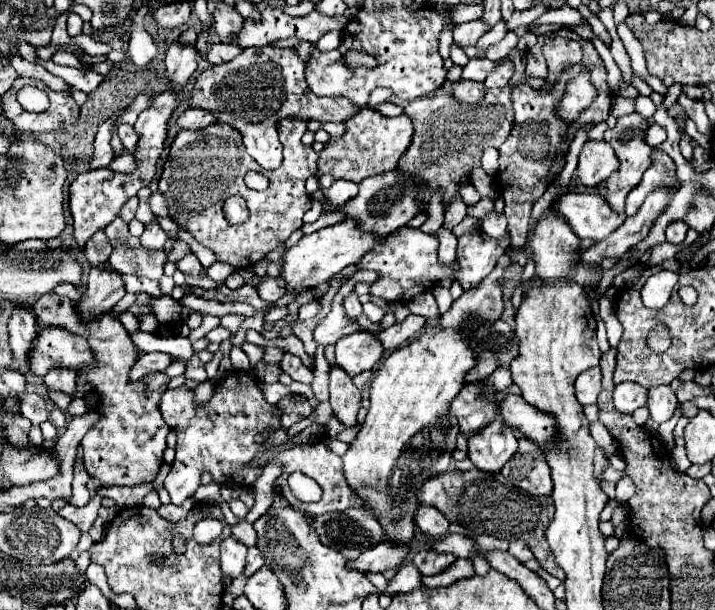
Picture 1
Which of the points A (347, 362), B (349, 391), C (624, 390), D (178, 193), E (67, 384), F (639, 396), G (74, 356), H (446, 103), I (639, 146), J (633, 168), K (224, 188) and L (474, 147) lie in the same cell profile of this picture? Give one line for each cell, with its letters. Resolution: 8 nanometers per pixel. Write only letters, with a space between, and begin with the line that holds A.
A
B
C F
D K
E
G
H L
I J

